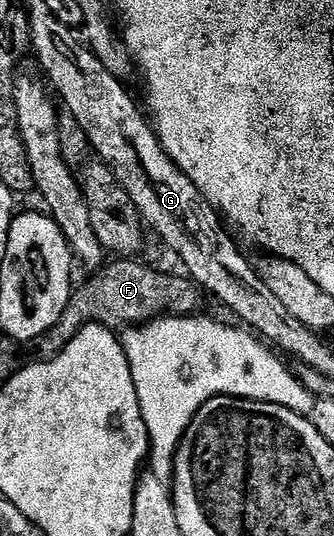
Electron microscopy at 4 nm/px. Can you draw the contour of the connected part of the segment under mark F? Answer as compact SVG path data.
M121 257L113 262L117 263L110 262L98 270L94 279L87 280L82 287L80 284L70 295L67 309L59 321L39 340L42 360L55 358L88 323L102 323L105 327L125 329L130 324L140 325L168 314L192 315L202 310L203 292L184 274L168 275L145 263L137 263L141 261L133 257Z

